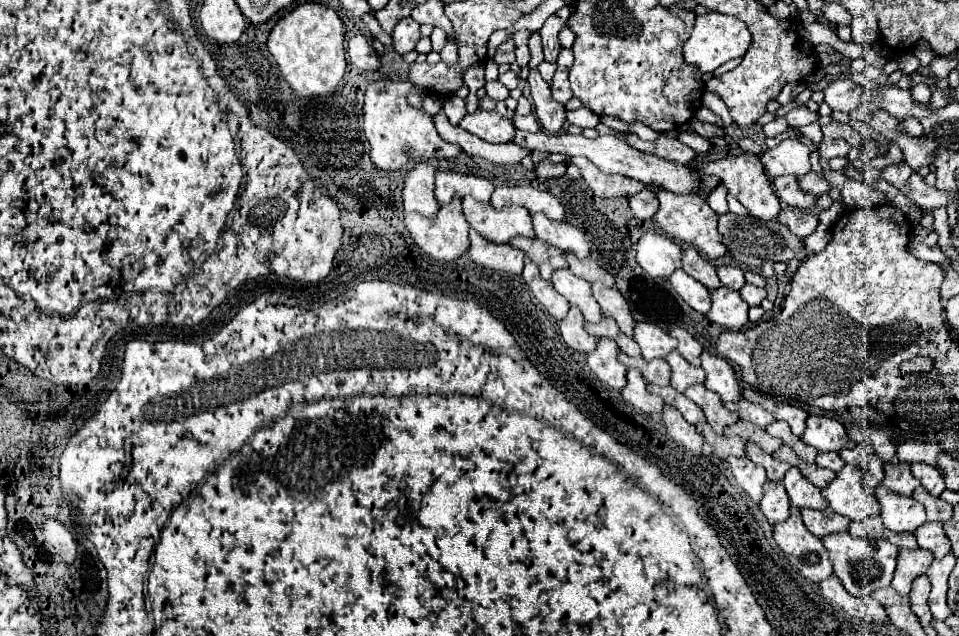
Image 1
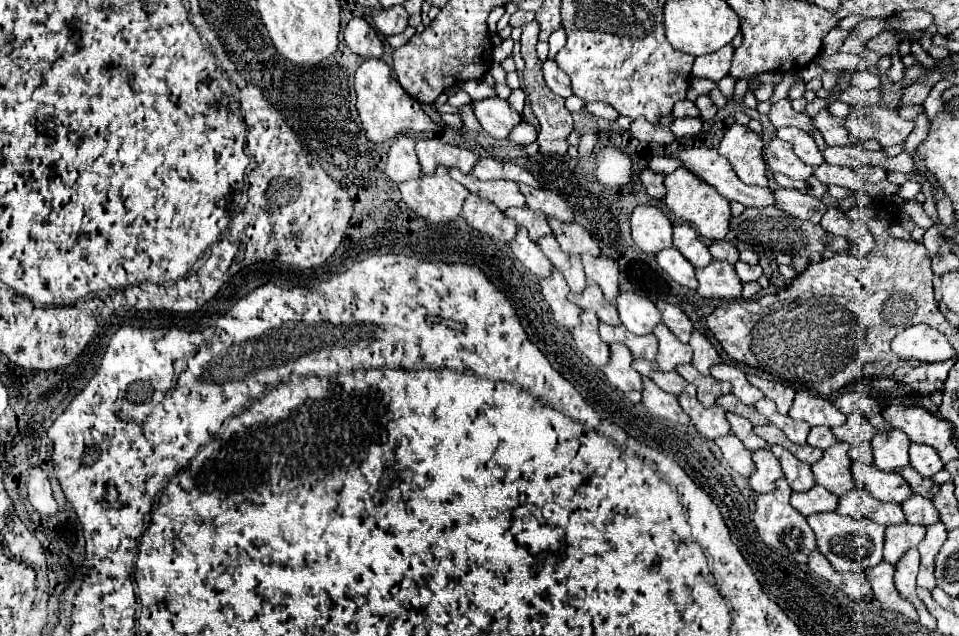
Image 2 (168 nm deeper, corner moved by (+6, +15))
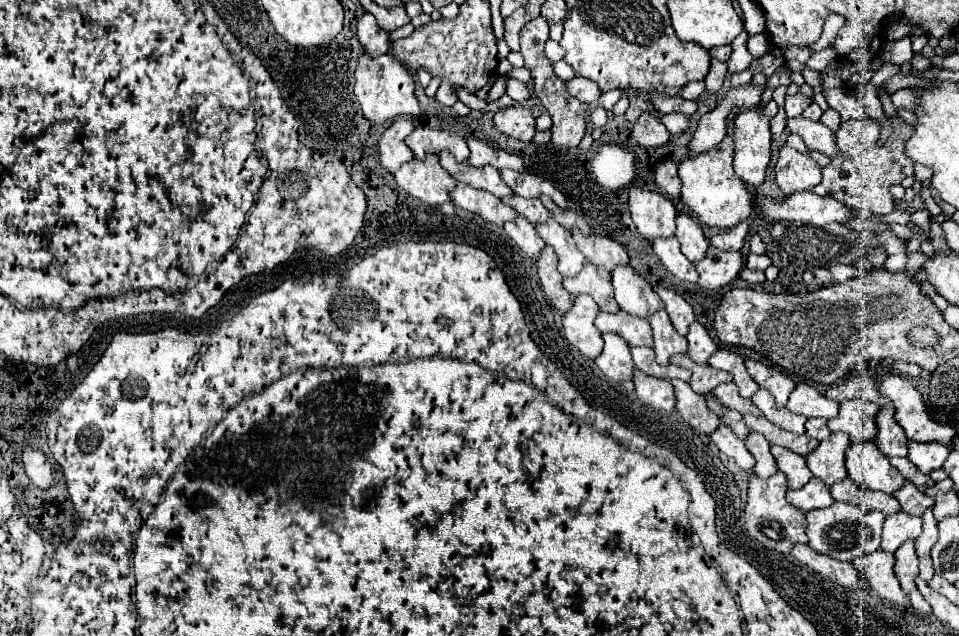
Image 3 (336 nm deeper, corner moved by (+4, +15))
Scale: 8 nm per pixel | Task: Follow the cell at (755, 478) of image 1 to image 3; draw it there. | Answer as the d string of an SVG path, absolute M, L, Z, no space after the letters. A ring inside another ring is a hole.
M722 424L716 432L710 434L710 438L712 438L714 444L718 446L718 450L724 452L726 456L730 456L740 468L744 468L746 472L752 470L752 466L754 466L754 456L746 450L744 440L736 438L736 434L732 432L732 428L728 428L726 424Z

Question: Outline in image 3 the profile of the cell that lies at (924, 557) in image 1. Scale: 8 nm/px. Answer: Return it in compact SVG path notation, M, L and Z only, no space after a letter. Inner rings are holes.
M906 512L888 516L882 532L882 550L896 552L906 540L916 540L920 532L922 532L922 518L908 516Z

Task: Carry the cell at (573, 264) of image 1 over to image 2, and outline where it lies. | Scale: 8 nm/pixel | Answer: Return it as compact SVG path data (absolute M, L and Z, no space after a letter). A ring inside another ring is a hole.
M548 218L548 224L552 228L552 232L556 234L558 244L562 246L564 252L568 254L582 254L582 252L590 252L592 256L600 254L598 244L592 240L592 236L586 232L586 228L582 228L576 222L560 222L554 218Z

